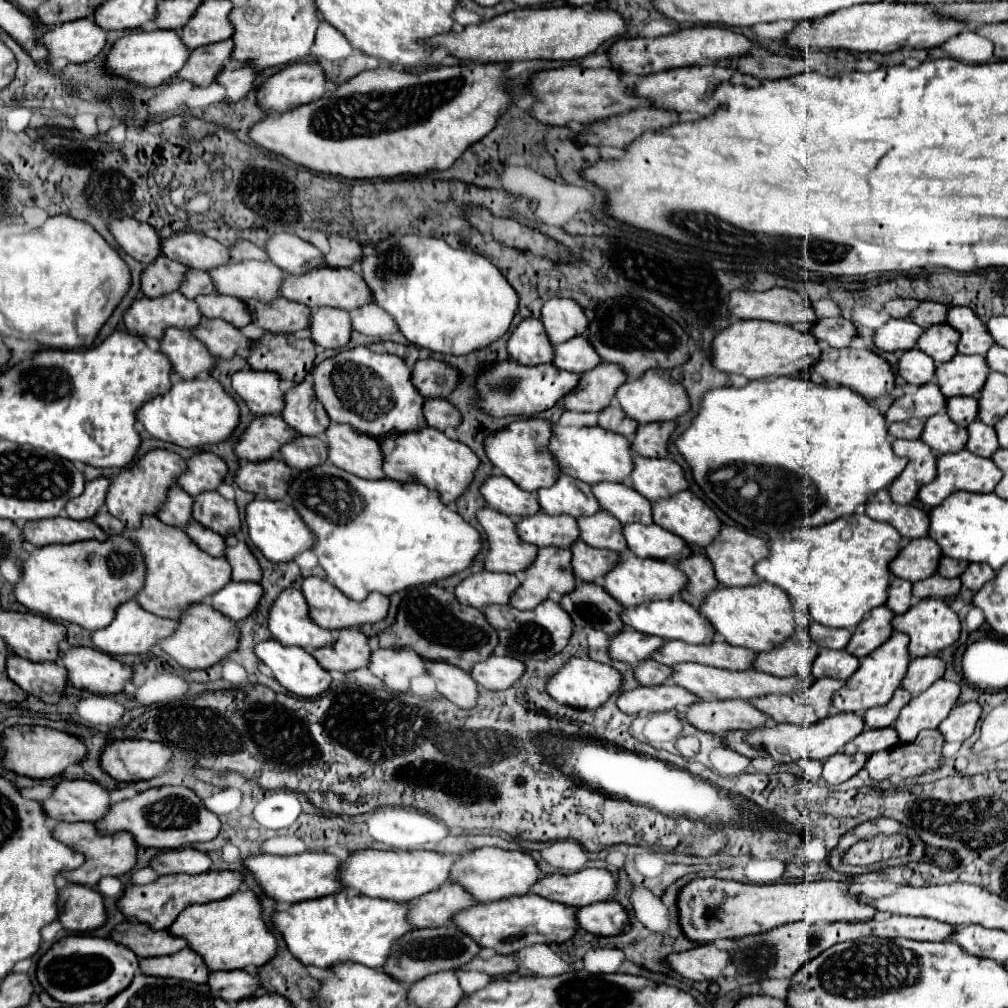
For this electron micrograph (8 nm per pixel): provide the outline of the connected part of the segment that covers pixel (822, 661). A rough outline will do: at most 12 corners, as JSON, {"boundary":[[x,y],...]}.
{"boundary":[[822,649],[812,675],[850,679],[860,659],[848,651]]}

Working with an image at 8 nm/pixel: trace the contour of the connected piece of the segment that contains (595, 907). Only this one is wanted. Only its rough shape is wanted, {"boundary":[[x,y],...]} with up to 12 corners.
{"boundary":[[606,899],[578,907],[584,931],[608,937],[622,933],[628,913]]}

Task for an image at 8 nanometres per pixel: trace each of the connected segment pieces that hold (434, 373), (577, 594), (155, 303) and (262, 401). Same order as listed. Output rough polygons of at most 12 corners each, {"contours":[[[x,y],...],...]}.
{"contours":[[[418,359],[412,381],[424,397],[448,397],[460,371],[444,361]],[[598,583],[562,597],[576,627],[618,635],[624,607]],[[180,291],[136,299],[128,333],[162,339],[168,327],[192,329],[202,313]],[[244,369],[232,387],[256,415],[278,415],[276,373]]]}

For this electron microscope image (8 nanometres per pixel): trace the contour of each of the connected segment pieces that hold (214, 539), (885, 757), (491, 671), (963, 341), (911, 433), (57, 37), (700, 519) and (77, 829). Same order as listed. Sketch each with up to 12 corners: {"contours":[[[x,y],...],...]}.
{"contours":[[[192,521],[188,537],[208,555],[224,557],[224,537]],[[944,737],[870,755],[870,779],[908,779],[942,767]],[[492,655],[476,663],[470,675],[492,691],[512,687],[526,665]],[[950,307],[958,353],[986,355],[994,345],[970,307]],[[922,419],[892,423],[888,433],[894,439],[920,439]],[[92,19],[52,27],[40,37],[50,59],[86,63],[106,45]],[[692,491],[654,501],[654,523],[698,547],[722,527]],[[58,823],[52,833],[86,859],[60,875],[94,887],[130,871],[136,841],[98,835],[94,823]]]}

